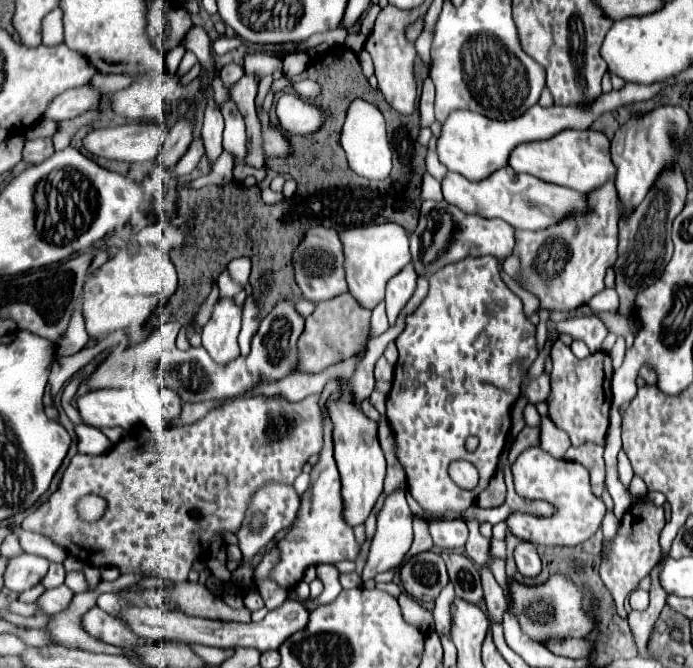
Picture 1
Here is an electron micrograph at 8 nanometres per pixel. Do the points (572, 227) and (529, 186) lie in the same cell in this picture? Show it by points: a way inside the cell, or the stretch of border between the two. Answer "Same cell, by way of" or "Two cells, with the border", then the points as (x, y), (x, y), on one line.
Two cells, with the border (514, 229), (541, 231), (560, 223), (567, 216), (583, 214), (584, 211), (588, 211), (586, 194)

